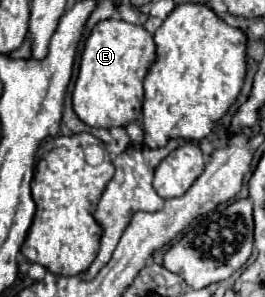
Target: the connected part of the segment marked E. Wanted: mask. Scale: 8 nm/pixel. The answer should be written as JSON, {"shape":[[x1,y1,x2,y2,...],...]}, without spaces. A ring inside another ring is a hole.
{"shape":[[106,19,100,21,90,37,86,39,82,61,80,61,80,73,74,87,74,111,76,115,90,127,124,127,128,123,134,123,142,117,142,103,144,103,144,89,142,81,156,61,156,45,152,41,152,35,142,25,132,25,122,19]]}

